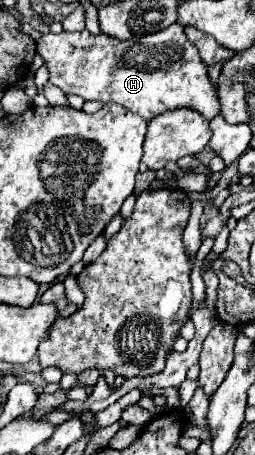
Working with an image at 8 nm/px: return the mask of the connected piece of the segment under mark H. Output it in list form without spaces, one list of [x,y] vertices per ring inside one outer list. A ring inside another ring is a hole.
[[[172,24],[154,34],[144,34],[140,38],[128,38],[128,40],[118,40],[104,32],[94,36],[88,30],[62,32],[62,34],[50,32],[50,34],[42,34],[40,40],[36,42],[36,46],[38,46],[38,54],[48,64],[50,82],[54,86],[58,86],[66,96],[78,94],[84,100],[100,100],[102,104],[116,102],[116,104],[124,106],[126,110],[132,110],[134,114],[142,116],[146,122],[168,110],[176,110],[176,108],[196,110],[206,120],[212,120],[220,112],[218,94],[208,78],[208,70],[206,70],[204,62],[200,60],[196,46],[192,46],[192,42],[188,42],[184,28],[180,28],[178,24]]]

